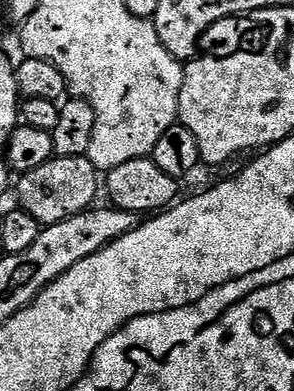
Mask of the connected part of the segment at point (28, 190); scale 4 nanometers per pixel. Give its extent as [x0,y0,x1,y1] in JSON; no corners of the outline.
[16,157,100,226]

